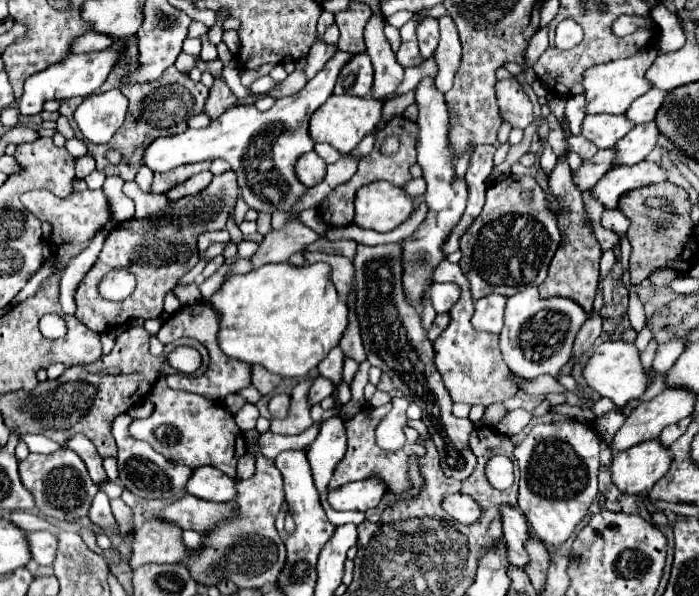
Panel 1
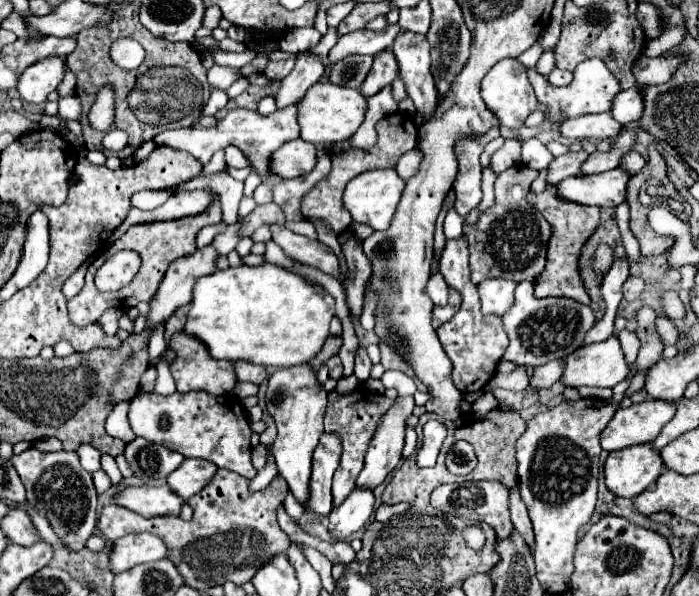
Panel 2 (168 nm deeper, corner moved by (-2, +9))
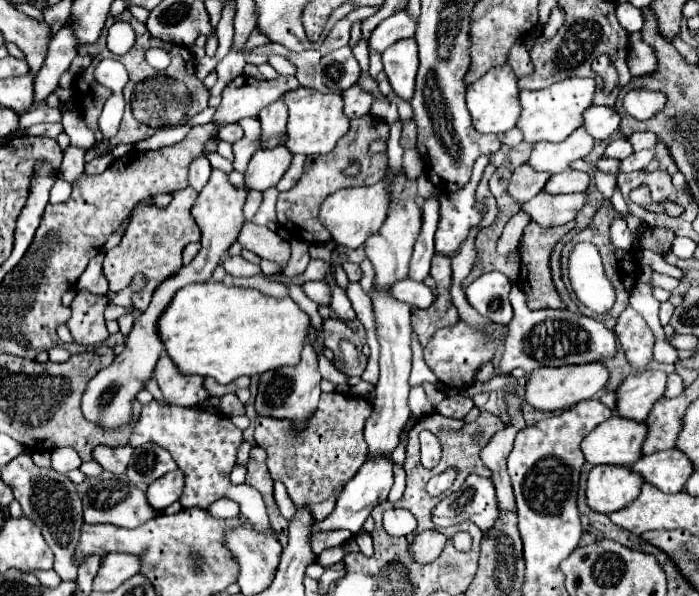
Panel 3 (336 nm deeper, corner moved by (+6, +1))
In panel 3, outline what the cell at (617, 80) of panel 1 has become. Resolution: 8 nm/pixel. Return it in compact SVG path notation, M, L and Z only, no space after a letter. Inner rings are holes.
M572 77L572 79L558 81L540 91L520 91L522 111L520 111L520 119L516 127L524 133L524 141L528 143L564 141L574 129L580 127L580 115L592 105L594 89L596 89L594 79Z

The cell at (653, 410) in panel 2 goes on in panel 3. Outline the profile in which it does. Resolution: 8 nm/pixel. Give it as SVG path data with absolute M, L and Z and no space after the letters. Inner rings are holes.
M612 415L600 423L582 441L584 459L592 465L624 465L630 467L642 457L642 443L646 435L644 423L620 419Z

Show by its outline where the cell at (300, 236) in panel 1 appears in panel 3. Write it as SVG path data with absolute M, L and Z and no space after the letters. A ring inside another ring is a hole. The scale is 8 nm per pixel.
M294 155L292 157L292 163L290 163L290 167L288 167L288 171L284 173L284 177L278 181L278 191L288 191L288 189L292 189L294 185L296 185L296 181L300 179L300 175L302 175L302 171L304 171L304 155Z

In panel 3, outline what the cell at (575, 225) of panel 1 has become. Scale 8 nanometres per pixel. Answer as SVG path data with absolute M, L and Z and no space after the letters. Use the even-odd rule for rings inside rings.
M528 223L524 227L524 235L522 235L522 245L520 245L520 253L522 253L522 267L520 267L520 281L518 287L522 289L522 293L526 295L528 307L530 309L564 309L566 305L562 303L560 295L556 293L554 285L552 285L552 277L550 277L550 267L548 267L548 259L552 253L554 243L566 235L570 229L574 229L574 223L568 223L564 227L536 227L536 223Z

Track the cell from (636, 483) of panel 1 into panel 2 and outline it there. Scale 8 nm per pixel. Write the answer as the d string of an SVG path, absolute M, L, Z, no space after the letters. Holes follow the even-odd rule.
M652 443L612 451L604 463L606 487L620 497L636 497L656 483L664 461Z

